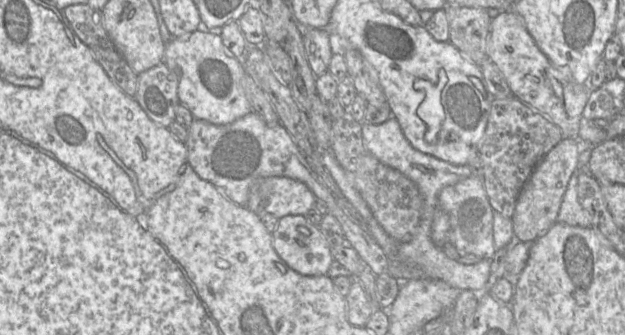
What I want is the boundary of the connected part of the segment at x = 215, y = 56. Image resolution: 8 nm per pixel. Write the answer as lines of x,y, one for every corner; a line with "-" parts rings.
195,31
166,43
164,61
178,76
178,97
194,118
226,125
252,112
241,80
245,69
222,43
220,34

